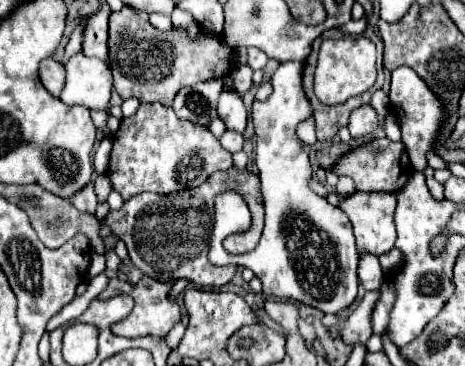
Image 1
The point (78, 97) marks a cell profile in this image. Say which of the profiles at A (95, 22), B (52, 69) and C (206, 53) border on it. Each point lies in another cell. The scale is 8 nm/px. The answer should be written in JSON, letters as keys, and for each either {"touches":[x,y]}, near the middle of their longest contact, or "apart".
{"A":{"touches":[93,56]},"B":{"touches":[64,80]},"C":{"touches":[111,75]}}

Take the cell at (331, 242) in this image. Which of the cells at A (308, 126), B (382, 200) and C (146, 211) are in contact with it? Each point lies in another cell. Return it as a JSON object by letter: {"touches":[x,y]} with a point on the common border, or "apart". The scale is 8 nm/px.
{"A":{"touches":[297,134]},"B":{"touches":[350,222]},"C":{"touches":[236,232]}}

